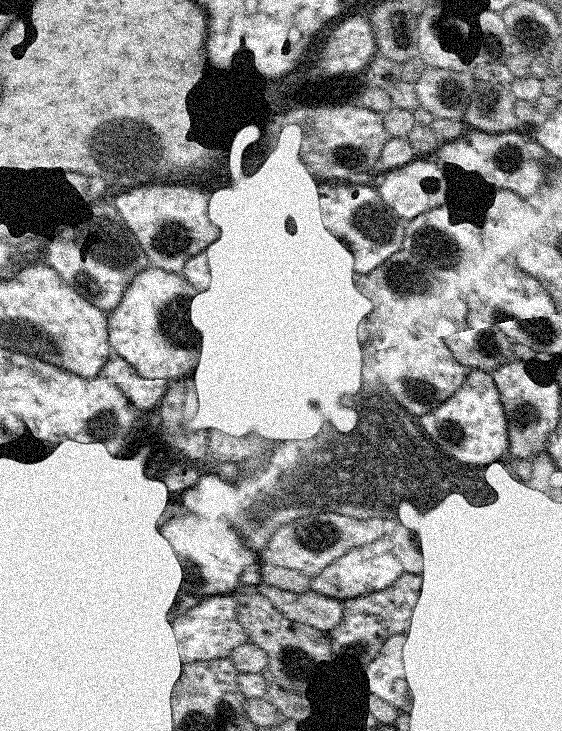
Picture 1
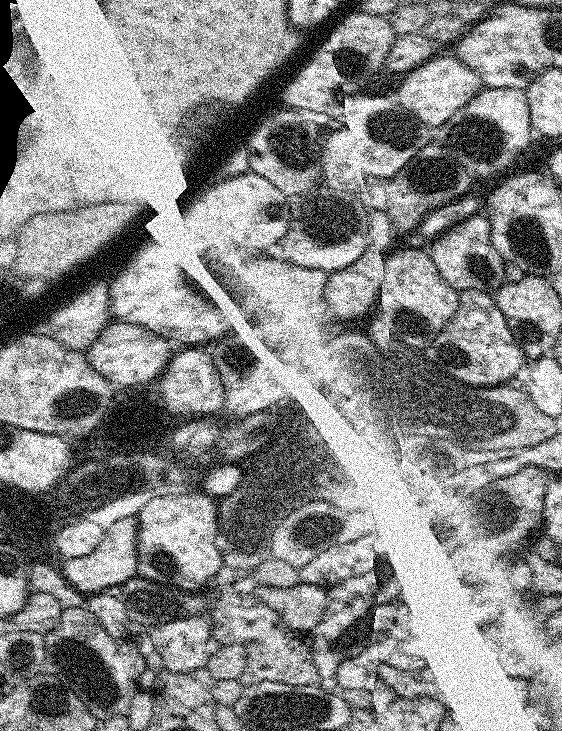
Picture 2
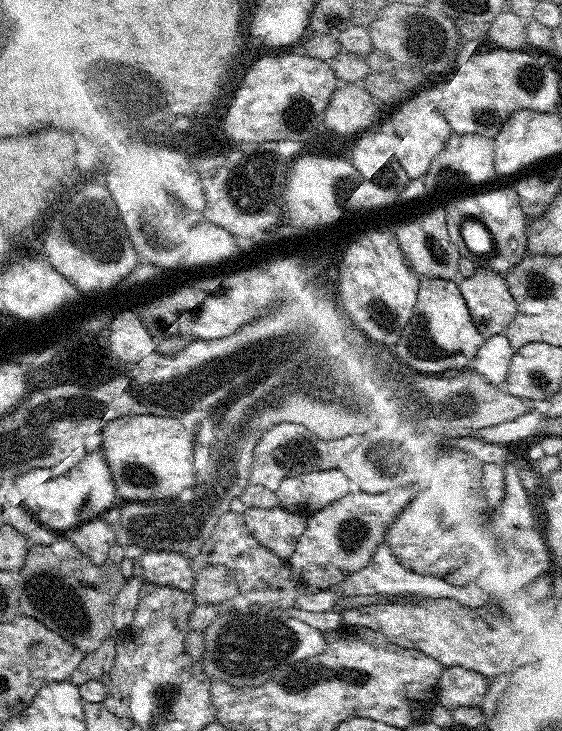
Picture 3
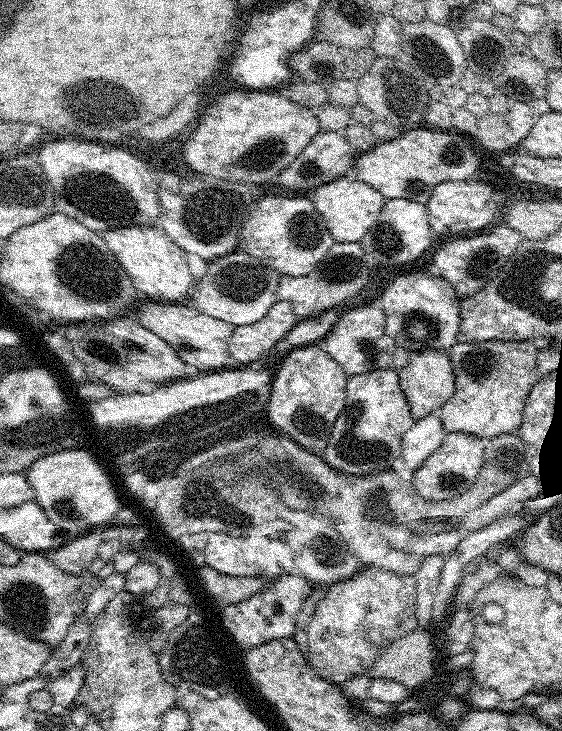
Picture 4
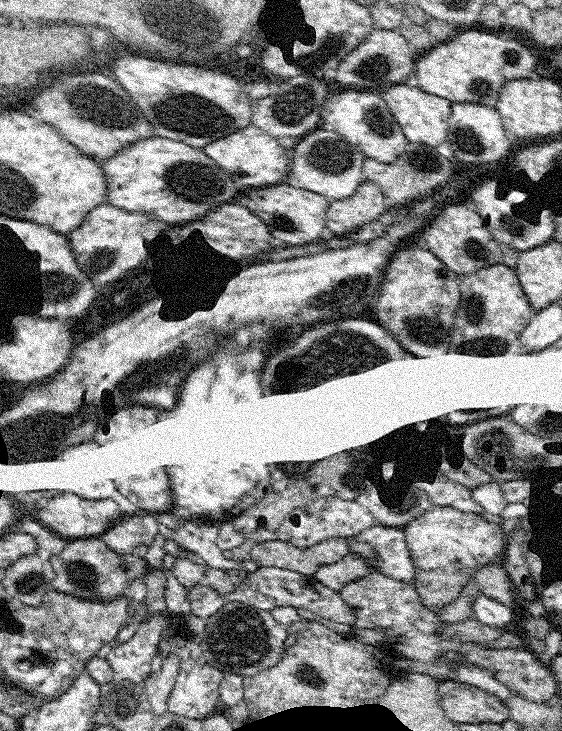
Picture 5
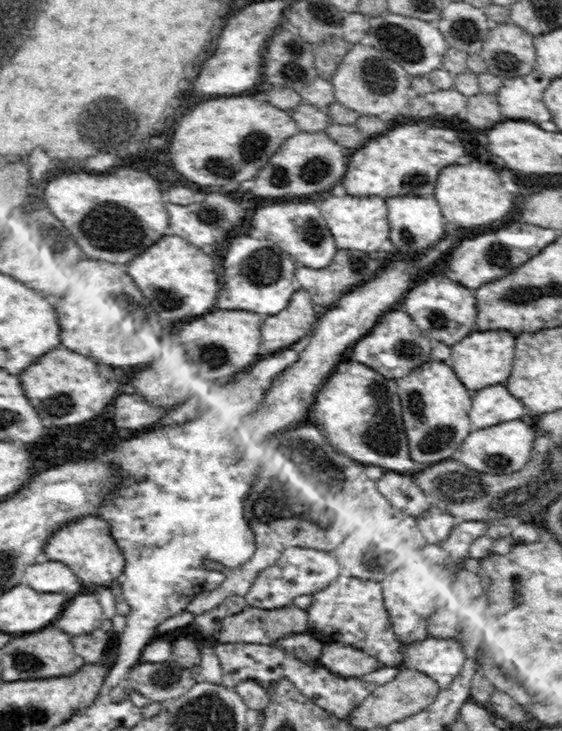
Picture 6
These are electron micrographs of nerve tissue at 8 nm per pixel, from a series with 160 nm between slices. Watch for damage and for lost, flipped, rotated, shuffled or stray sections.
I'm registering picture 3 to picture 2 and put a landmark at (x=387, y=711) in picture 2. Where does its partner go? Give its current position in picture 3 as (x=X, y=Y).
(x=386, y=675)

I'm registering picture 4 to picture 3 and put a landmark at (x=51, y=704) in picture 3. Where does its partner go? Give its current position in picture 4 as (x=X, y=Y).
(x=5, y=716)

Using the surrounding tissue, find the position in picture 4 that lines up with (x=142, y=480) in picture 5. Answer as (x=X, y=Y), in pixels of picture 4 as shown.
(x=62, y=481)

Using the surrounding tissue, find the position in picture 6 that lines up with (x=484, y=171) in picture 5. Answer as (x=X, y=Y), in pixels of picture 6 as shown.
(x=423, y=272)

